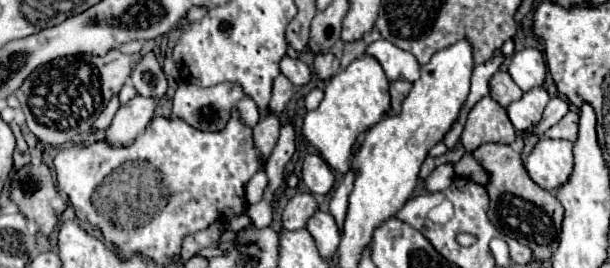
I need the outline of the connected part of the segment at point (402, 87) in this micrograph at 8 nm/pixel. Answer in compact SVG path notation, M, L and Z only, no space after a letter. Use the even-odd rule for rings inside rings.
M392 81L390 83L390 95L392 95L392 103L390 103L390 115L398 115L398 107L402 105L402 99L410 93L412 83L406 81Z

